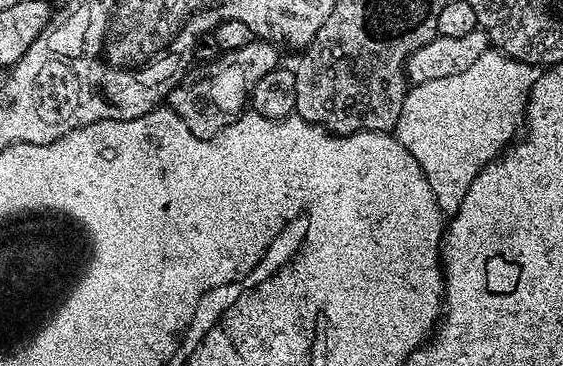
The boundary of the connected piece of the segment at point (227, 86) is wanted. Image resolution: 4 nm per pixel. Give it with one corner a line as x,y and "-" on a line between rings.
252,39
245,47
220,52
216,61
188,68
167,94
166,104
185,122
194,137
216,137
248,108
257,79
261,79
261,75
269,75
269,71
280,64
279,53
280,50
270,41
258,39

